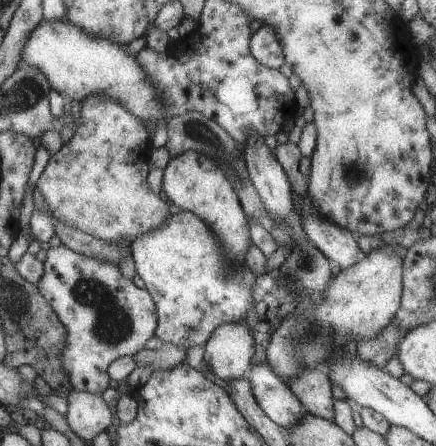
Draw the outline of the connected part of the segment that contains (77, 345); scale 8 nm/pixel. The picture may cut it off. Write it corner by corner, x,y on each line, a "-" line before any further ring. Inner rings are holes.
64,245
52,247
47,251
44,278
37,287
66,327
68,335
62,351
62,371
68,375
73,391
103,393
108,388
108,365
119,357
141,351
154,335
157,325
154,301
146,289
138,289
131,280
125,279
117,265
83,257

